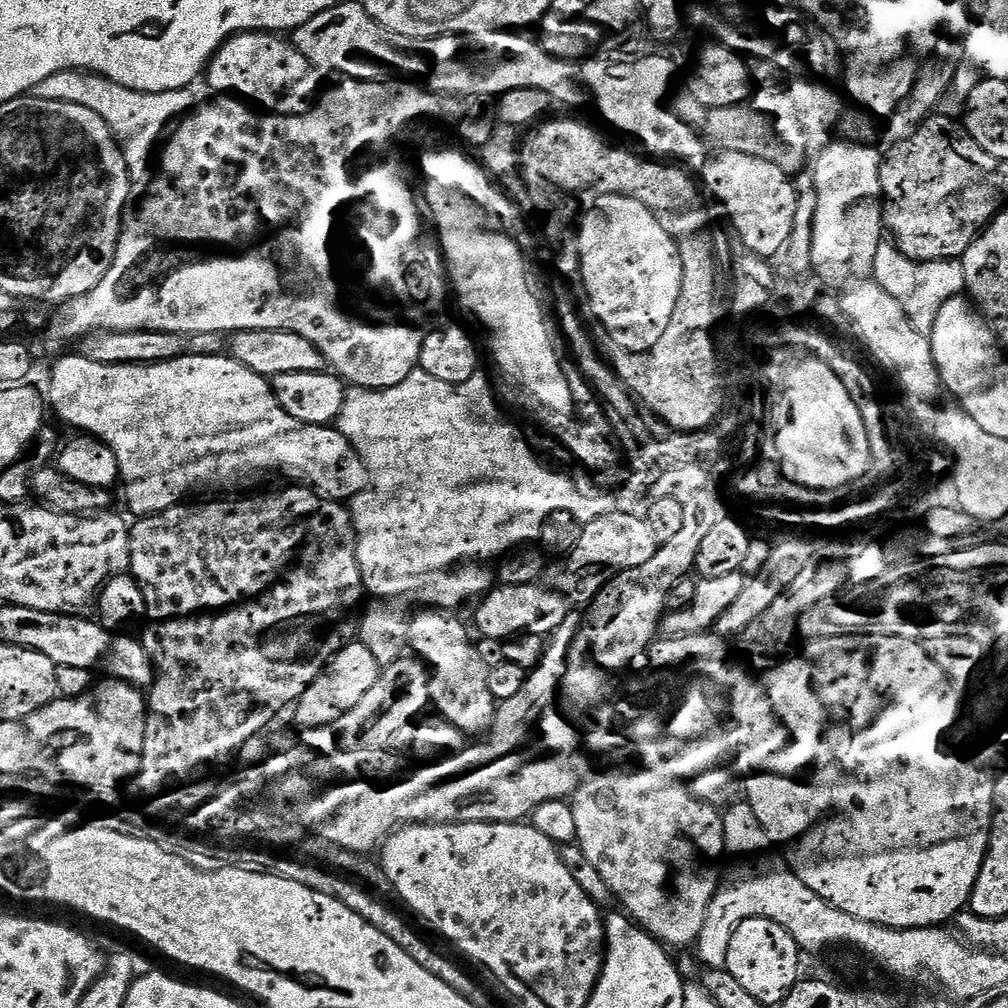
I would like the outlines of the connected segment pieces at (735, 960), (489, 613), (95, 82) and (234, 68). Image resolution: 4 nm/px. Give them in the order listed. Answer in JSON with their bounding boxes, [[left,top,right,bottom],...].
[[724,918,802,1006],[476,583,569,642],[34,70,197,170],[206,32,322,116]]

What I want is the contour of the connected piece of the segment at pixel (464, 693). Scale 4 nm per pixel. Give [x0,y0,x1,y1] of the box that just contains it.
[406,610,498,738]

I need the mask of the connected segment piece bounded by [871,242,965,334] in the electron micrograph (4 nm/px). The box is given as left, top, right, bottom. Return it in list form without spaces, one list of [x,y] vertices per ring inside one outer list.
[[[882,242],[878,246],[878,254],[874,254],[871,279],[878,286],[882,286],[882,290],[886,290],[886,294],[890,294],[890,298],[894,298],[898,306],[902,306],[914,330],[925,334],[931,333],[941,306],[950,298],[961,295],[965,291],[964,271],[959,260],[918,262],[906,258],[906,254],[898,251],[895,244],[891,242]]]

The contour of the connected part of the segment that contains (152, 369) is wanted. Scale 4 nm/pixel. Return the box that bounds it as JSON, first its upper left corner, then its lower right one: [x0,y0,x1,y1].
[46,354,369,517]

